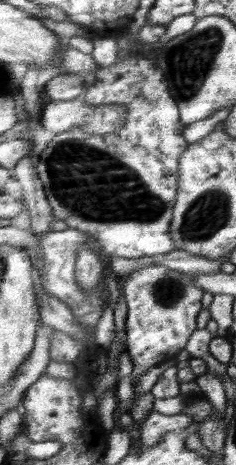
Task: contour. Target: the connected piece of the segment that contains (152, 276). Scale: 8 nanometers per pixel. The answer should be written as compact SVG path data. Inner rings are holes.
M156 264L145 266L127 277L123 290L128 310L126 351L133 363L131 378L135 385L137 377L147 369L155 367L157 362L175 356L179 350L185 348L189 337L195 331L195 318L203 308L203 289L195 285L191 274Z

